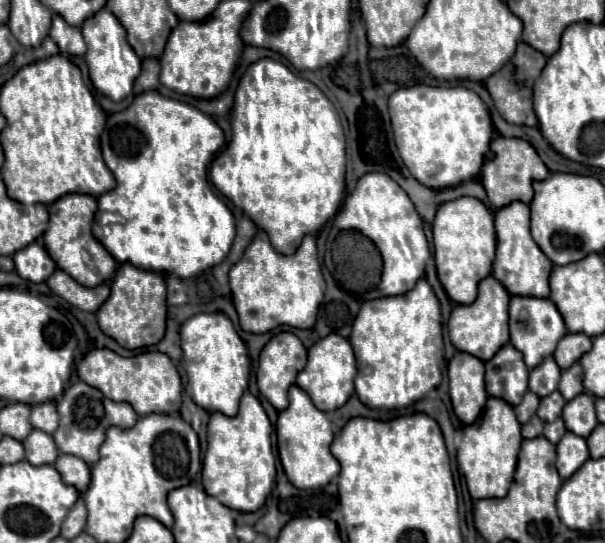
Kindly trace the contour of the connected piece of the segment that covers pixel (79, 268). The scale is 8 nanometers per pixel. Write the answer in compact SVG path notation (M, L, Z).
M66 194L66 196L58 198L54 204L48 206L50 224L48 224L48 230L42 236L42 244L46 246L46 252L50 254L50 258L54 258L56 266L60 270L66 270L66 274L70 274L82 286L100 286L102 282L110 282L114 278L114 272L116 272L116 266L118 266L116 260L106 252L106 248L92 236L92 220L94 220L96 210L98 210L98 204L96 204L94 196Z

